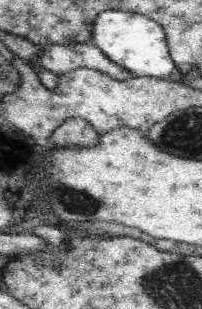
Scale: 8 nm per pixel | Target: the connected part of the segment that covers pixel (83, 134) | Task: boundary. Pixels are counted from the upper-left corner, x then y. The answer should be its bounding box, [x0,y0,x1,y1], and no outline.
[51,116,99,146]

